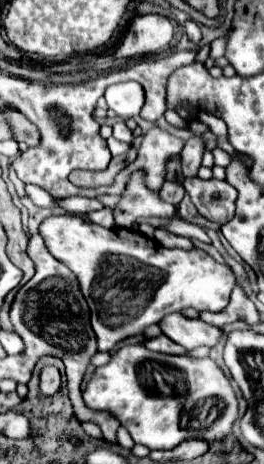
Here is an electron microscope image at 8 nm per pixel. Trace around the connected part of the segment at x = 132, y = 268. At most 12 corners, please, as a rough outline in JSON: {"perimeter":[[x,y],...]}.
{"perimeter":[[77,214],[45,218],[99,350],[183,308],[221,312],[233,270]]}

